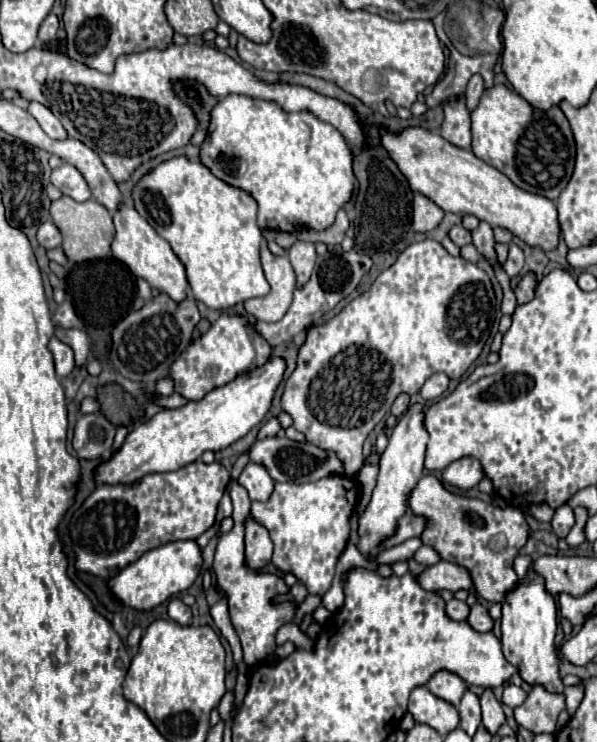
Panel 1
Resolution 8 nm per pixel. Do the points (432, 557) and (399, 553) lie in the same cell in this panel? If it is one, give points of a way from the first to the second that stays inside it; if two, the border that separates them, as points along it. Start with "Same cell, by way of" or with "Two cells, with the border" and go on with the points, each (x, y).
Two cells, with the border (412, 562), (416, 550), (418, 550), (418, 548), (420, 548), (420, 546), (423, 545)

